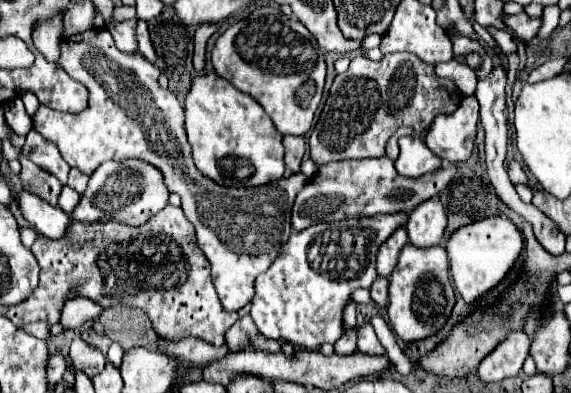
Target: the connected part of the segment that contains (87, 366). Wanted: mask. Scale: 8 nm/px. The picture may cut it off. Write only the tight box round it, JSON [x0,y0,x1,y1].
[69,336,105,376]

